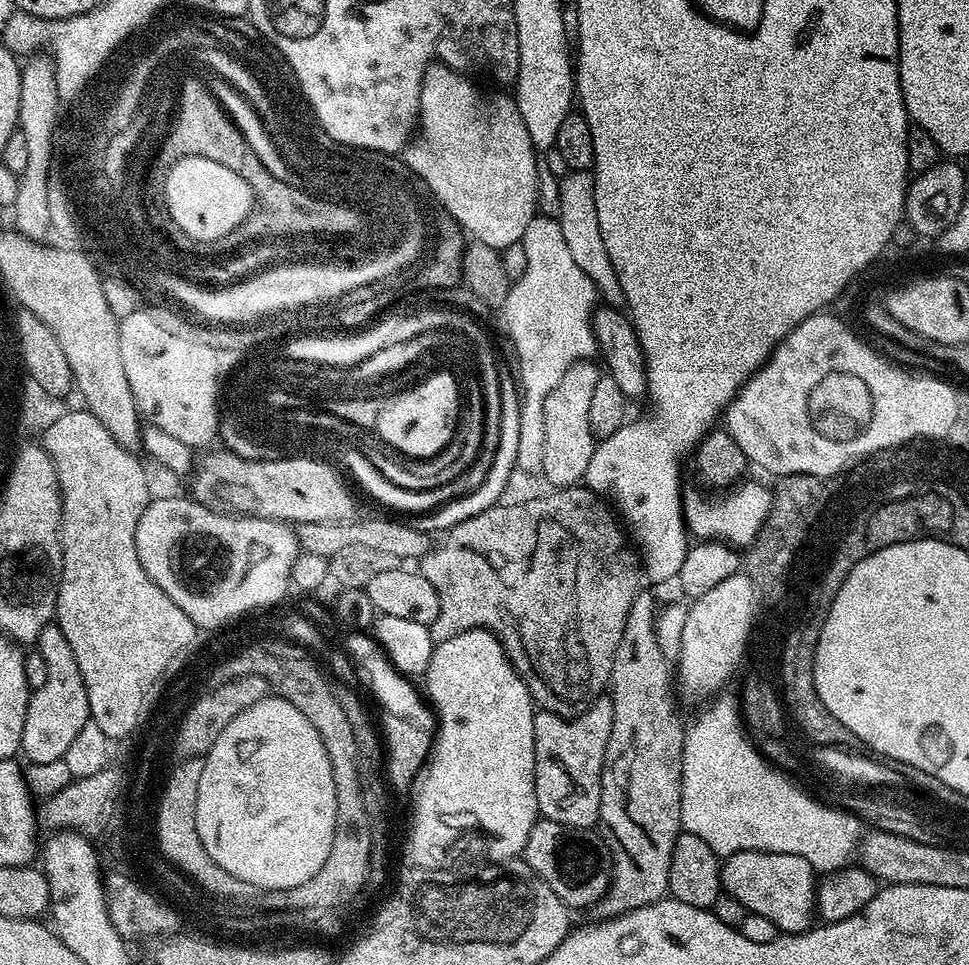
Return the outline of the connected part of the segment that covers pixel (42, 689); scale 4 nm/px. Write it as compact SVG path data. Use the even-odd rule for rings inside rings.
M55 622L42 626L34 648L46 658L46 686L38 686L29 695L20 752L28 764L58 762L64 759L66 749L82 726L90 723L90 698L86 698L86 682L82 682L82 670L78 670L74 650L70 650L66 634L62 634Z

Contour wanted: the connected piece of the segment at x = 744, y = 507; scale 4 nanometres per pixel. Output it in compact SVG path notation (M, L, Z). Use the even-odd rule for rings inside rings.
M740 482L723 494L708 494L685 491L682 496L684 523L697 541L723 540L733 546L751 546L759 534L768 511L772 508L772 492L764 484L744 484ZM716 496L716 497L714 497Z

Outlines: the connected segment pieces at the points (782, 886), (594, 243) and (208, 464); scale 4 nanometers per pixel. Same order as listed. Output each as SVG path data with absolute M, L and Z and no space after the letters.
M746 850L727 857L720 866L720 882L723 891L729 896L738 898L742 906L754 914L762 914L762 918L770 918L781 933L795 934L806 932L813 927L816 916L816 885L818 873L812 869L810 862L798 854L774 854L773 852L755 852Z
M569 171L559 181L559 214L557 220L562 229L562 235L565 236L565 245L573 256L573 261L594 282L603 305L623 309L625 307L625 295L622 294L622 288L618 283L614 266L611 265L610 256L606 253L605 243L602 242L601 231L598 230L592 172Z
M227 450L212 451L205 451L201 455L205 456L195 461L190 473L191 499L206 506L211 512L253 516L263 520L282 520L290 526L304 522L330 522L343 525L353 519L352 496L348 493L347 486L340 481L339 474L334 469L328 468L324 460L311 460L308 456L292 456L289 460L276 460L276 458L251 460Z

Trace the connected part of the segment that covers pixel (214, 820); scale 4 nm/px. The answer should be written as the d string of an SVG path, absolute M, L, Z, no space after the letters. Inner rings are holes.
M266 695L227 723L203 762L202 778L198 778L196 825L206 854L226 874L250 882L257 890L286 890L313 878L332 853L335 792L326 746L322 746L322 738L318 738L318 730L310 726L309 719L282 697Z

